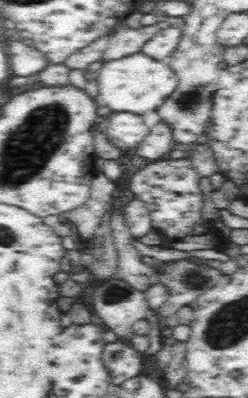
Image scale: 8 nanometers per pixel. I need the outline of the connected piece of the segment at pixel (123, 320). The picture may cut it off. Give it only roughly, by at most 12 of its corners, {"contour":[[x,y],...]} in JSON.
{"contour":[[134,287],[120,301],[100,301],[94,311],[118,337],[148,318],[143,293]]}

